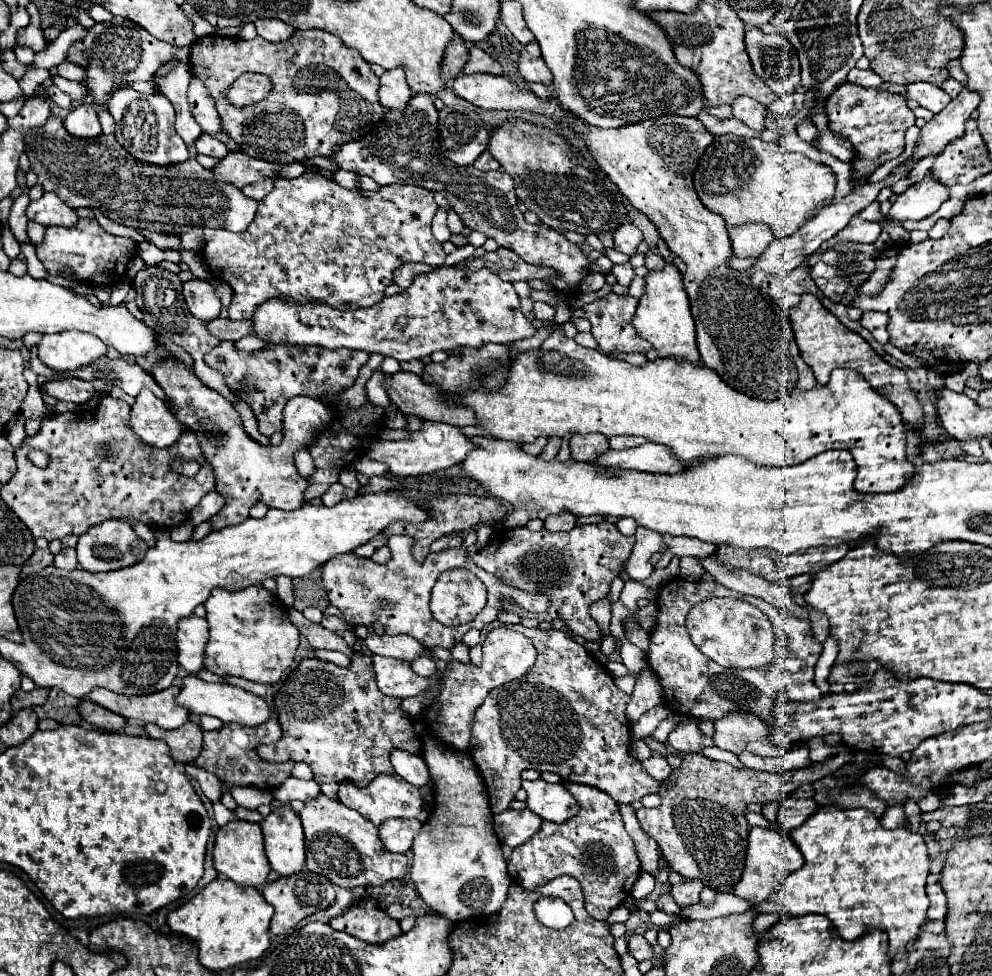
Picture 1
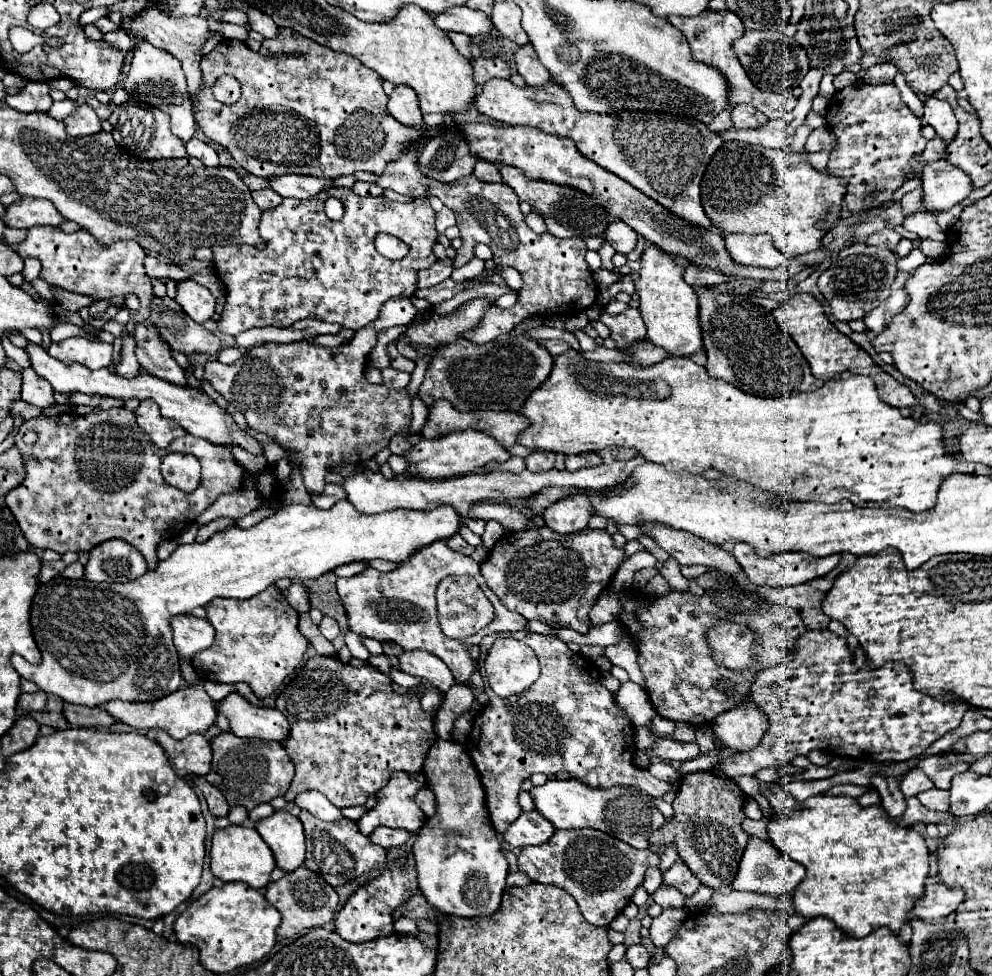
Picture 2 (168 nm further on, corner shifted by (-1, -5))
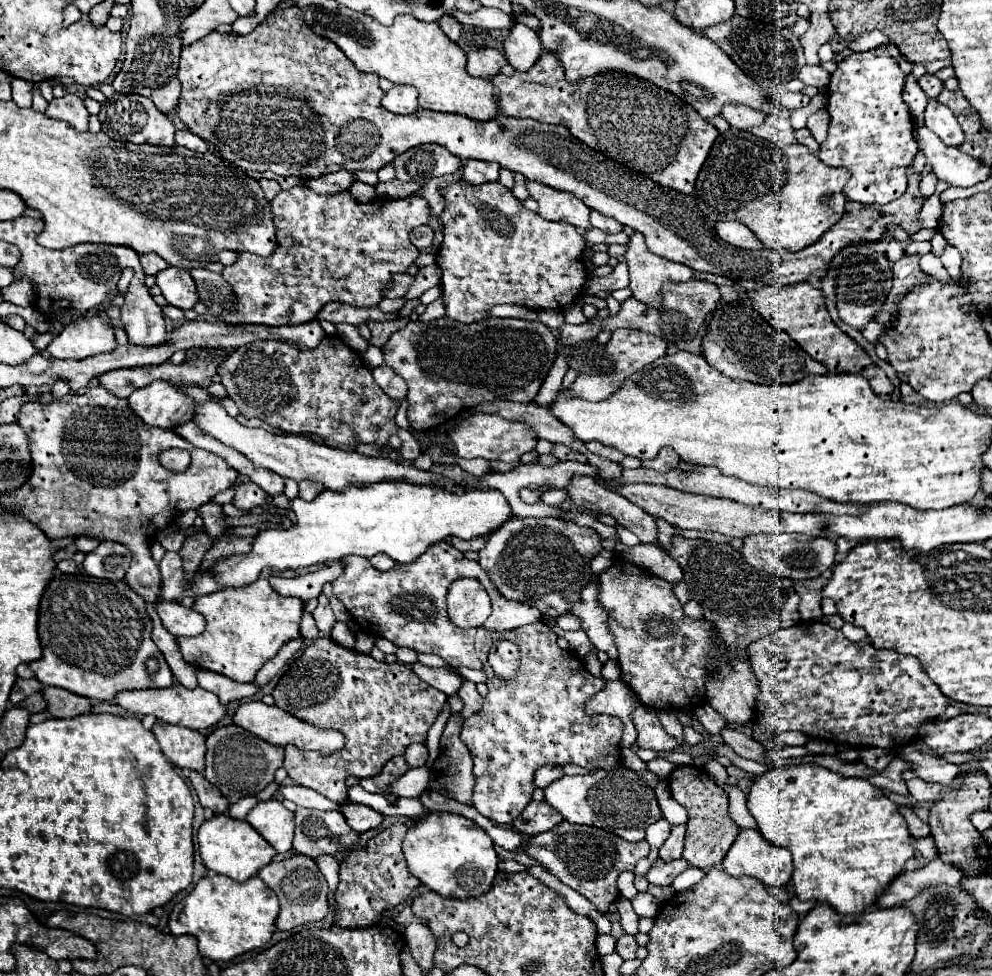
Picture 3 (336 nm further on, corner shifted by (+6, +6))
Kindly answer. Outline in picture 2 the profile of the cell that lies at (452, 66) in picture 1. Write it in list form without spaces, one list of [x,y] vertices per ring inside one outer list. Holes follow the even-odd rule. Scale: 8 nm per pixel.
[[[448,32],[448,38],[452,40],[452,44],[456,46],[456,50],[458,50],[462,56],[470,58],[470,36],[458,34],[458,32]]]

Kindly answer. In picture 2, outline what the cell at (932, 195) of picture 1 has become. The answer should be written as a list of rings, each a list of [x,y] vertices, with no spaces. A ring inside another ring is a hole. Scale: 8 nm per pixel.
[[[938,158],[932,166],[924,166],[920,178],[924,190],[924,210],[950,210],[974,190],[968,174],[964,174],[958,166],[952,166],[946,158]]]

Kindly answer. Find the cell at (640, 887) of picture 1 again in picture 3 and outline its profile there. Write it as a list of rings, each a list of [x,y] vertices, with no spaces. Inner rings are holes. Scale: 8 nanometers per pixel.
[[[623,871],[621,875],[619,875],[619,881],[617,881],[617,887],[619,887],[619,893],[623,895],[623,897],[627,897],[627,899],[633,899],[639,891],[635,889],[635,885],[633,885],[633,871]]]

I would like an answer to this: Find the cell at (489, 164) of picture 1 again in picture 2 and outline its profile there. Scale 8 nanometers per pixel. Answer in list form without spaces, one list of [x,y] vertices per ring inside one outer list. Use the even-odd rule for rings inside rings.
[[[478,160],[476,162],[474,176],[478,180],[482,180],[482,182],[502,182],[502,176],[500,176],[498,166],[492,164],[492,162],[486,162],[486,160]]]

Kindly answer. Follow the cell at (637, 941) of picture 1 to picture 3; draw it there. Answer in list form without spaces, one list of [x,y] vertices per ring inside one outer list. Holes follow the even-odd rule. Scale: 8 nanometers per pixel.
[[[621,935],[617,939],[617,947],[615,951],[623,957],[623,959],[635,959],[635,951],[637,951],[637,941],[633,935]]]

